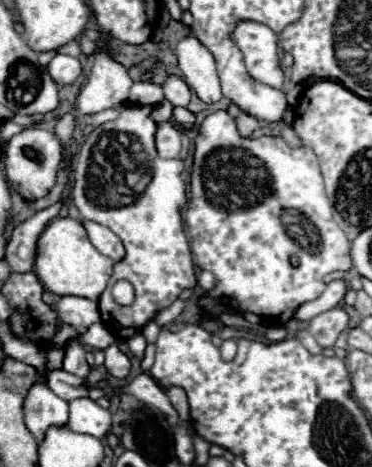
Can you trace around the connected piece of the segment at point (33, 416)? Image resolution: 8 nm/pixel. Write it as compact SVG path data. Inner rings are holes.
M36 381L24 399L24 419L28 431L40 443L50 425L66 425L68 403L54 395L44 381Z

